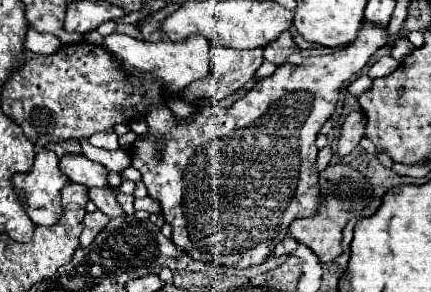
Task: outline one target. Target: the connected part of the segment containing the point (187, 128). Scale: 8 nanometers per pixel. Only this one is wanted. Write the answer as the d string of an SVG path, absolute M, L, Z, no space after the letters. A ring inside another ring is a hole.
M364 24L358 38L340 52L308 56L300 66L290 62L280 64L272 76L258 78L252 90L230 108L218 104L204 106L186 120L178 120L166 102L152 108L146 116L148 134L136 138L128 152L132 166L142 174L148 194L160 202L162 214L172 226L172 242L194 260L246 268L262 264L272 254L274 246L288 234L292 220L314 216L318 208L316 136L322 124L332 116L342 84L358 74L368 58L388 42L388 28Z

